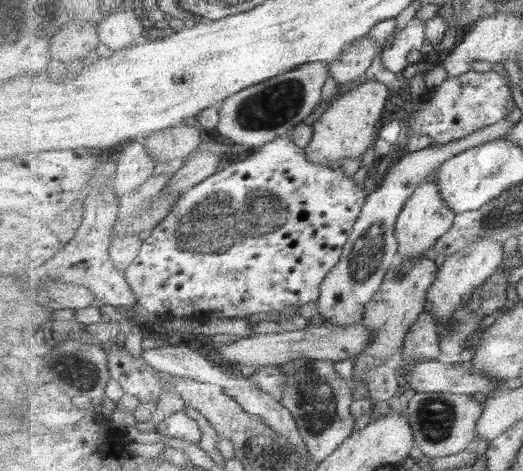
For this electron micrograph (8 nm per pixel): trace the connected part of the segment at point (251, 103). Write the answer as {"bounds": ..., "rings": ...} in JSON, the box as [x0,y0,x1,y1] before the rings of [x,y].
{"bounds":[215,62,329,150],"rings":[[[313,62],[299,66],[294,71],[277,75],[266,82],[247,87],[246,90],[238,92],[237,95],[227,98],[218,105],[219,121],[215,127],[215,133],[222,140],[233,142],[238,149],[256,150],[277,137],[291,138],[292,129],[305,121],[317,109],[317,105],[323,101],[323,85],[329,76],[326,62]]]}

